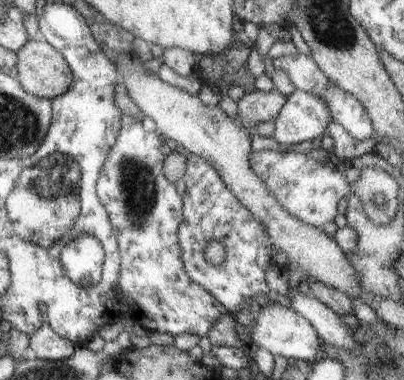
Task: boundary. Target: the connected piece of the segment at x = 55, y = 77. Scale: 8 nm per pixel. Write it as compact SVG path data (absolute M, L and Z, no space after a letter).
M43 38L27 40L16 54L17 79L27 93L52 101L69 91L73 83L71 68Z

